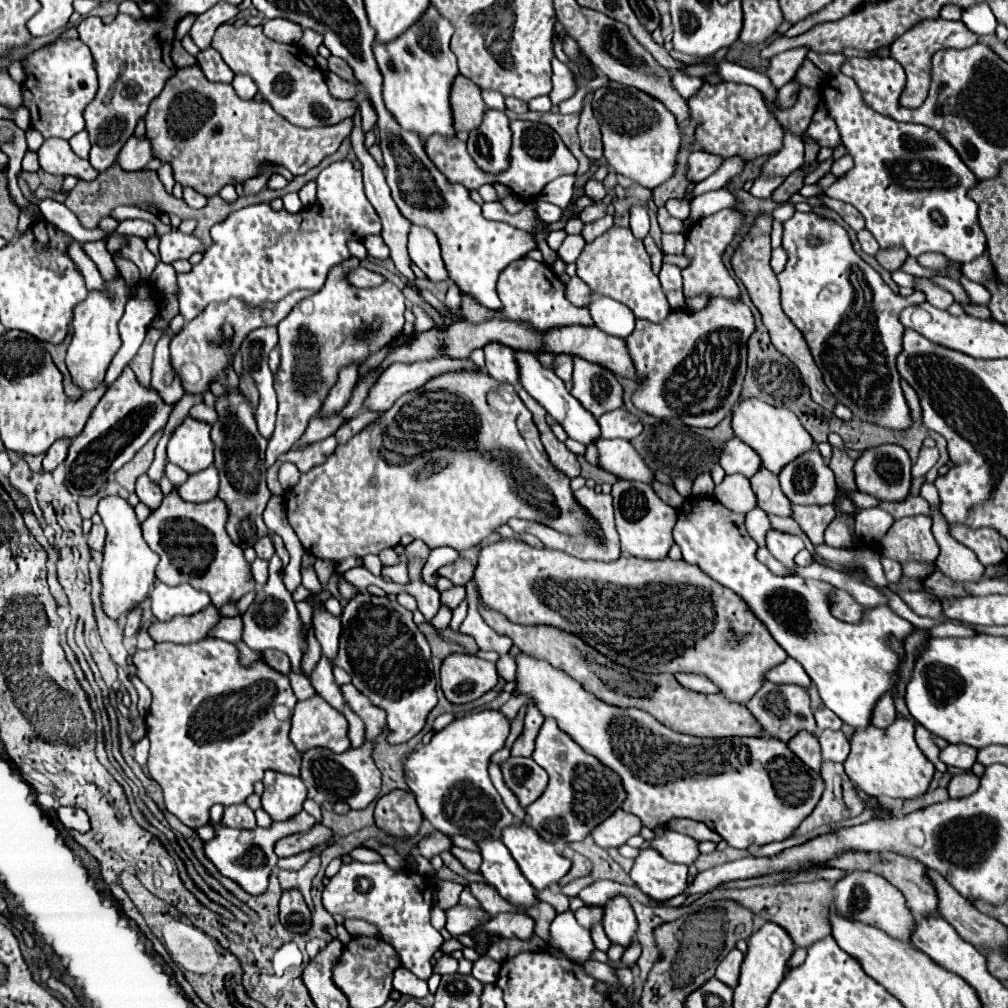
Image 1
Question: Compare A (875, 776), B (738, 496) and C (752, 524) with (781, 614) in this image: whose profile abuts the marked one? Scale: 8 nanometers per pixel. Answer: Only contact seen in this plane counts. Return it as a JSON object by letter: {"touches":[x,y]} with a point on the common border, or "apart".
{"A":{"touches":[861,728]},"B":{"touches":[726,506]},"C":{"touches":[749,533]}}

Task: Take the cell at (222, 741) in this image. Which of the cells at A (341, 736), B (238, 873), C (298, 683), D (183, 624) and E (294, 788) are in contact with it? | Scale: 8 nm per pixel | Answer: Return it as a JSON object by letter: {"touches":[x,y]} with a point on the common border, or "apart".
{"A":{"touches":[288,730]},"B":{"touches":[208,811]},"C":{"touches":[291,688]},"D":{"touches":[182,643]},"E":{"touches":[279,772]}}

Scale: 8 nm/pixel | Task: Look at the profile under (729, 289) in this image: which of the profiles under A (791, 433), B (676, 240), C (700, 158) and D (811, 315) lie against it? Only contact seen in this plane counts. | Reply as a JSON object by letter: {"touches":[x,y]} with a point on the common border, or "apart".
{"A":"apart","B":{"touches":[684,245]},"C":"apart","D":"apart"}

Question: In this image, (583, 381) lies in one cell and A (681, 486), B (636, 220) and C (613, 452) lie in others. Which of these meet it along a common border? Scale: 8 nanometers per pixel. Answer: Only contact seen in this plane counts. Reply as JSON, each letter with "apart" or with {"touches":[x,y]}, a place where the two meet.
{"A":"apart","B":"apart","C":"apart"}

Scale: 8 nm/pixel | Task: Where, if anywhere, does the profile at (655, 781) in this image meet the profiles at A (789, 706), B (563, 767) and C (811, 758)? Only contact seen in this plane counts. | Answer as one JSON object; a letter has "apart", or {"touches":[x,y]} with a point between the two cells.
{"A":{"touches":[776,738]},"B":{"touches":[591,754]},"C":{"touches":[800,760]}}

